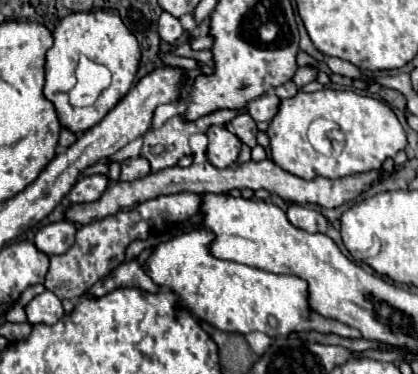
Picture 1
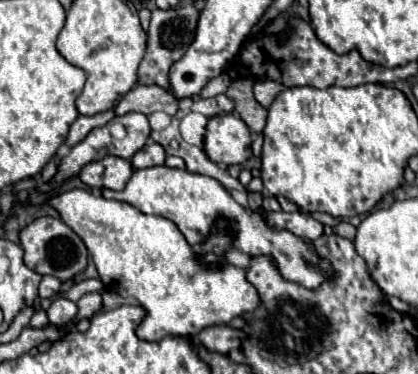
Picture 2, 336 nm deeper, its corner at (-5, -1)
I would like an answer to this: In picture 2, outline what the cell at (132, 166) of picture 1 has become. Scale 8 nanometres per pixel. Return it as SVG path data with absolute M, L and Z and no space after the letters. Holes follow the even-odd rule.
M159 143L145 145L141 151L137 151L131 157L131 163L133 163L133 169L145 169L145 167L163 165L165 163L165 149Z

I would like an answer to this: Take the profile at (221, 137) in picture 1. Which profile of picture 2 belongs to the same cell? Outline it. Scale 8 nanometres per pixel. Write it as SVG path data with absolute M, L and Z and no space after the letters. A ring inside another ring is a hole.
M215 115L207 123L203 151L223 167L245 163L251 157L251 131L239 115Z

